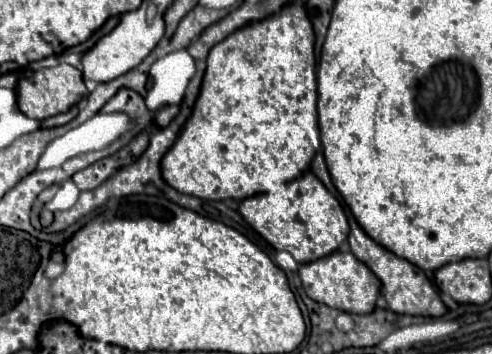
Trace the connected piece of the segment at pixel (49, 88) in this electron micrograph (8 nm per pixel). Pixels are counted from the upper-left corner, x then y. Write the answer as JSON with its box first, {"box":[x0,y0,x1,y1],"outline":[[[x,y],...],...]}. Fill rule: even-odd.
{"box":[17,64,87,120],"outline":[[[57,64],[53,68],[41,68],[31,78],[19,78],[17,82],[17,104],[19,110],[35,120],[45,120],[49,116],[67,112],[73,104],[83,100],[87,94],[87,88],[81,78],[81,70],[69,64]]]}

